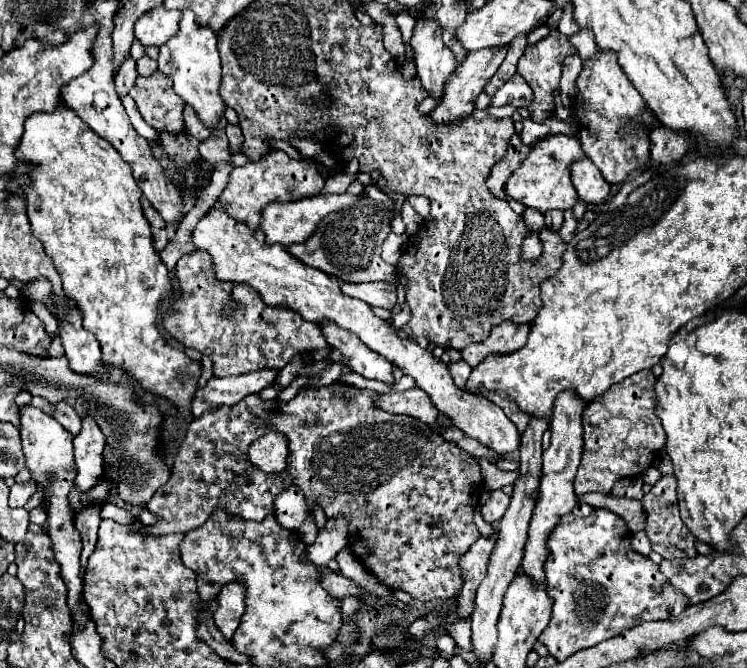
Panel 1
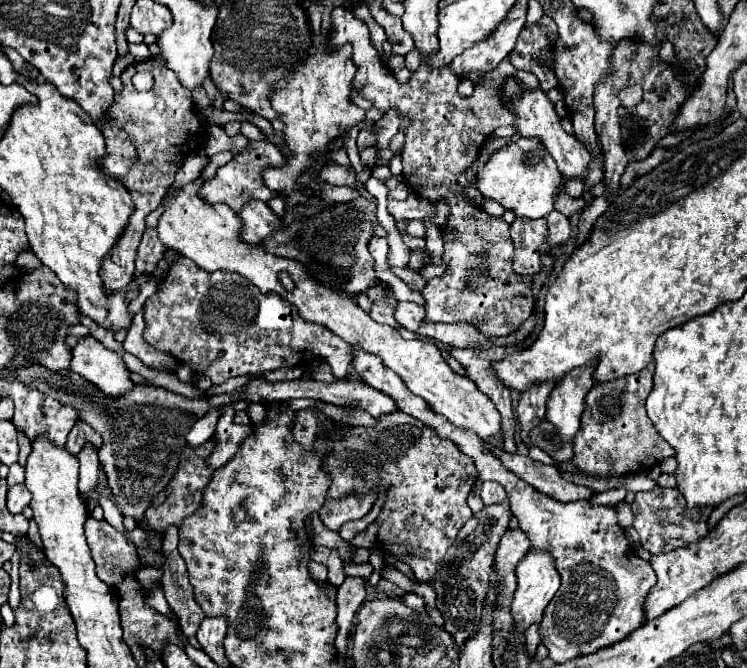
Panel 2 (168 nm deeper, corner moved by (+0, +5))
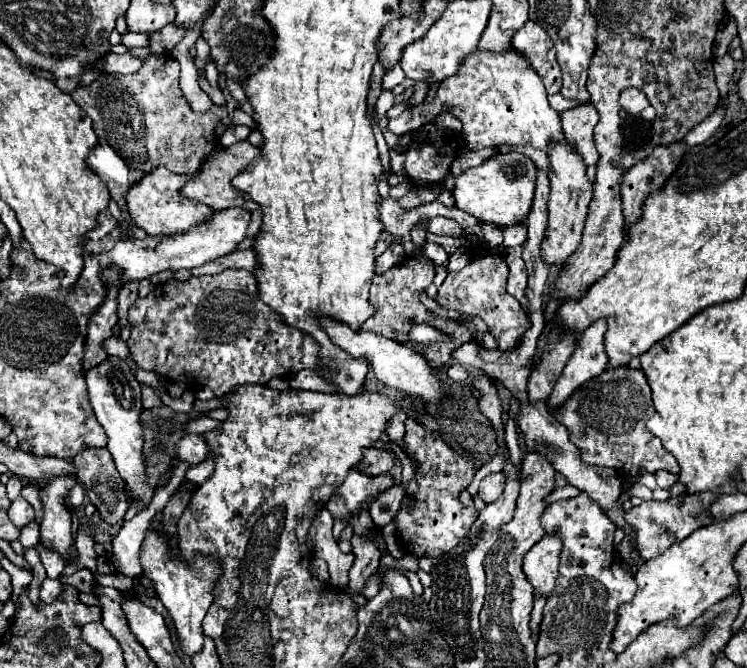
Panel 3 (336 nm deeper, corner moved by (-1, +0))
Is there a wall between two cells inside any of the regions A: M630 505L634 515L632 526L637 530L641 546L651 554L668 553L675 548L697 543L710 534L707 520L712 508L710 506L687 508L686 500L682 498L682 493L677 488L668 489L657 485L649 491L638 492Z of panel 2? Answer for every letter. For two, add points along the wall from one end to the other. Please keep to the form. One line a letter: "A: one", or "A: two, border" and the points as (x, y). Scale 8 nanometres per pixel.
A: one

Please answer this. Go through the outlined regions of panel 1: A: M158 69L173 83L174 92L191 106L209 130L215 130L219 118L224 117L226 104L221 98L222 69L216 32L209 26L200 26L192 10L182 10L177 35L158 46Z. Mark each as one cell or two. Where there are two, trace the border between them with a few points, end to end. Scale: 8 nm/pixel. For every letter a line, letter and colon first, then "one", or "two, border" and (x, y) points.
A: one

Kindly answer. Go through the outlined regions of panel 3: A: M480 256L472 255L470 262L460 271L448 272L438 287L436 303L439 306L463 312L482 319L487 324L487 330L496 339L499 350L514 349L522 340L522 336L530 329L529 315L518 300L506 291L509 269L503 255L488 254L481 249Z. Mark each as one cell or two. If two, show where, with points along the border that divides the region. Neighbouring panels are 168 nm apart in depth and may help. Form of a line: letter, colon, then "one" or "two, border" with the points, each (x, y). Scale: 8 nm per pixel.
A: one

